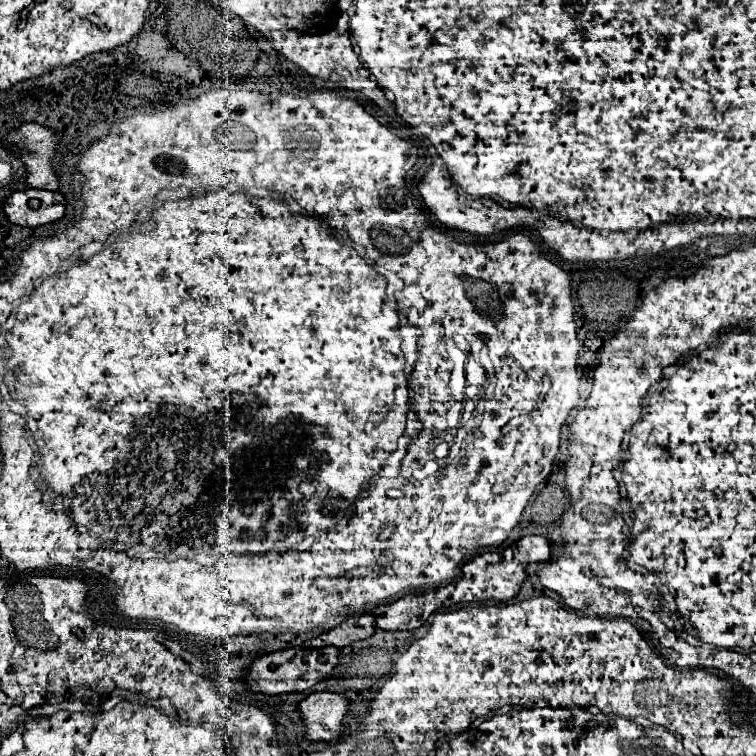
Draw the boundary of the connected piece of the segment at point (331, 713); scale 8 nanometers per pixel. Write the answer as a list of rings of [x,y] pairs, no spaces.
[[[314,692],[300,700],[298,712],[306,724],[306,740],[330,742],[338,738],[342,730],[342,718],[348,712],[348,700],[334,692]]]

